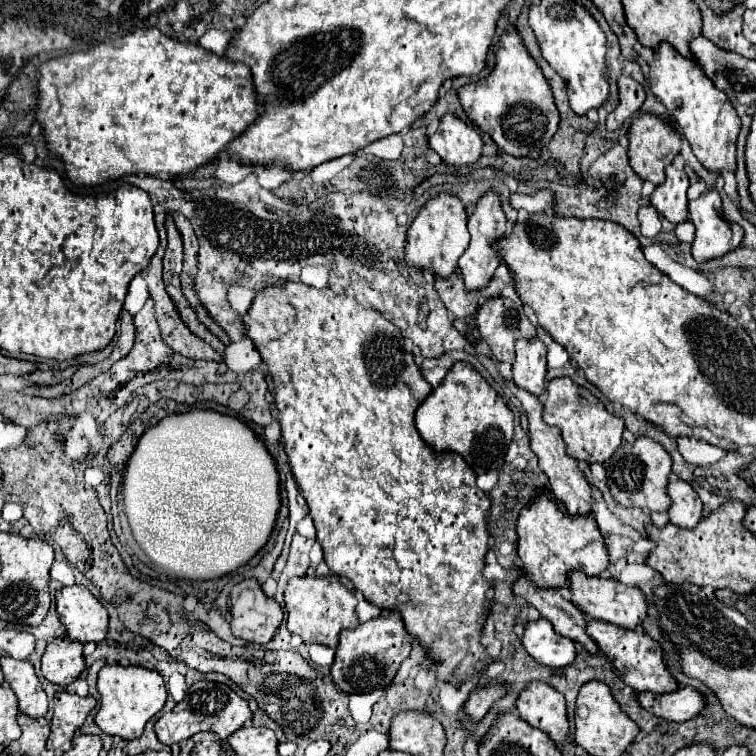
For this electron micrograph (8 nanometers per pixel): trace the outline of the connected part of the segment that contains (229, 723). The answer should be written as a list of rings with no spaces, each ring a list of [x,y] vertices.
[[[196,682],[188,688],[186,698],[178,702],[170,712],[166,712],[162,718],[158,718],[154,730],[162,744],[174,744],[180,740],[188,740],[198,732],[210,730],[216,732],[222,740],[234,734],[238,728],[242,728],[248,720],[252,720],[252,712],[248,708],[248,702],[238,696],[232,688],[218,682]]]

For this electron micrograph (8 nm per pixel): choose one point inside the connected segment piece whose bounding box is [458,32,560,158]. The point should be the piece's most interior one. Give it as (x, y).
(515, 105)

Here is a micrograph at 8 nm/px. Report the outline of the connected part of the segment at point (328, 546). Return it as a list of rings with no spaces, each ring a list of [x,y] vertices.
[[[286,282],[284,288],[270,286],[256,294],[252,308],[242,316],[244,324],[248,326],[248,338],[256,344],[258,352],[264,358],[266,372],[274,378],[276,384],[276,406],[280,410],[280,426],[282,436],[286,442],[286,454],[290,468],[296,476],[296,482],[308,502],[310,516],[316,526],[318,540],[324,550],[324,562],[328,568],[348,578],[358,592],[364,594],[368,602],[382,610],[396,610],[400,612],[406,630],[416,636],[420,646],[426,650],[424,660],[430,664],[430,670],[434,676],[442,682],[456,684],[458,688],[466,682],[472,682],[478,678],[476,674],[482,674],[488,664],[492,664],[496,658],[492,658],[486,648],[482,646],[480,638],[484,634],[484,620],[488,616],[486,604],[486,592],[492,588],[492,582],[484,578],[482,570],[486,566],[486,554],[490,550],[490,532],[488,532],[488,512],[490,512],[490,498],[486,492],[482,492],[476,486],[476,474],[466,464],[466,460],[456,452],[436,452],[430,448],[416,430],[414,424],[414,412],[424,402],[424,398],[432,392],[432,386],[424,380],[420,368],[414,362],[414,356],[404,350],[404,336],[402,332],[380,312],[372,308],[360,306],[354,298],[336,294],[330,288],[312,288],[302,282]]]

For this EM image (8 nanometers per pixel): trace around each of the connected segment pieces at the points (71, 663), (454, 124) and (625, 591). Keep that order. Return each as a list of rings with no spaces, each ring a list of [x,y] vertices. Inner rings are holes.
[[[68,636],[54,638],[42,654],[42,674],[48,682],[68,686],[84,670],[82,644],[72,642]]]
[[[446,114],[440,120],[440,126],[428,138],[428,144],[436,154],[440,154],[442,162],[454,168],[478,162],[484,148],[480,134],[452,114]]]
[[[574,570],[568,574],[570,578],[570,592],[572,592],[572,602],[588,616],[594,620],[606,620],[612,622],[616,626],[628,628],[628,630],[638,630],[644,632],[642,622],[646,620],[646,612],[648,612],[648,602],[646,596],[640,588],[632,588],[626,586],[614,578],[600,578],[600,576],[586,576],[580,570]]]

